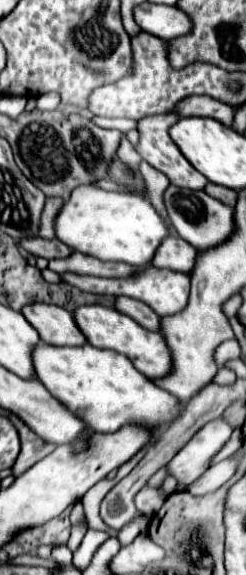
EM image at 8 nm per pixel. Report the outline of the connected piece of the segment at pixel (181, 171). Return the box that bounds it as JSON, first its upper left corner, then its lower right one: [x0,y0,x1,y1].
[134,112,208,190]

